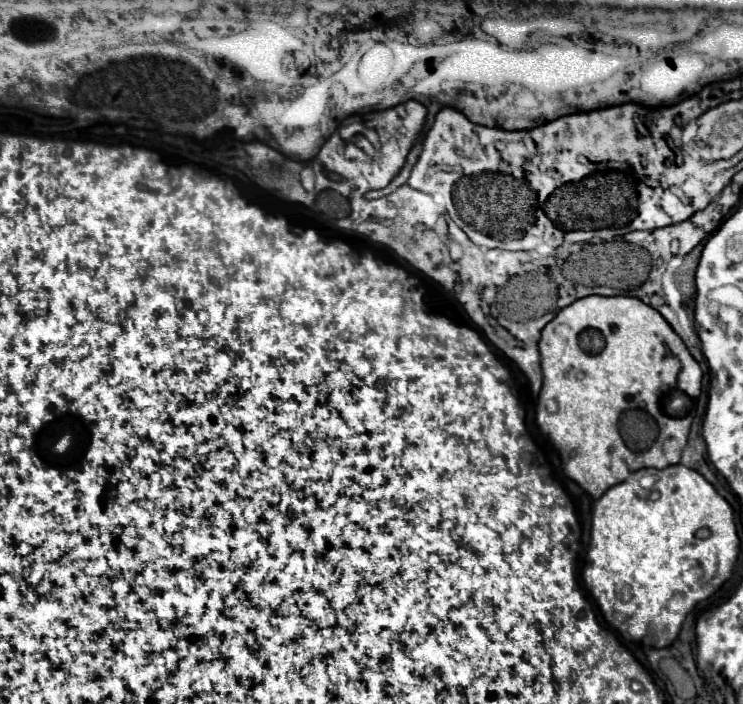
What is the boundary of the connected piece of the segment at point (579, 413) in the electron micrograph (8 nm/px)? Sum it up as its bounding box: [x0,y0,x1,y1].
[536,297,702,499]

